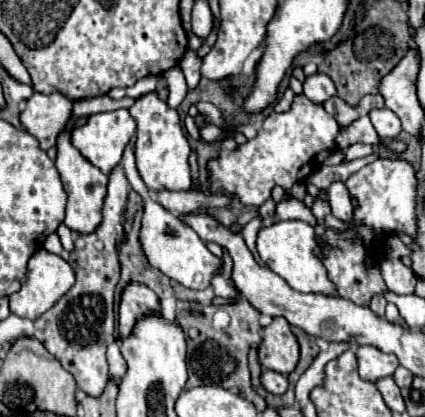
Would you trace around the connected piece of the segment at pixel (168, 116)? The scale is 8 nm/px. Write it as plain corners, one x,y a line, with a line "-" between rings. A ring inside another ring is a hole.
157,93
143,95
135,101
135,105
129,109
131,117
137,123
137,143
135,143
135,157
137,157
137,171
145,185
151,191
189,191
192,185
191,173
187,157
191,153
191,147
187,143
187,137
181,129
181,119
175,109
171,109
167,103
163,103

